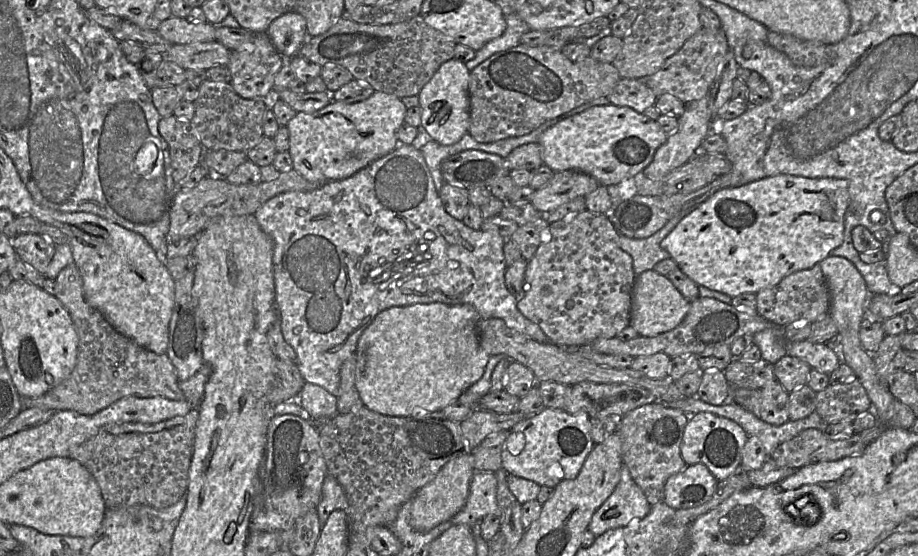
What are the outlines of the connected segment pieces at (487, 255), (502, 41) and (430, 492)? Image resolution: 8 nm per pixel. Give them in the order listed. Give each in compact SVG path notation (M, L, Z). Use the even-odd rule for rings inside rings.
M398 144L389 154L377 159L349 178L322 183L320 187L311 191L289 191L278 194L266 201L255 212L254 216L260 228L273 241L273 274L277 316L281 321L281 331L285 340L296 352L296 365L306 382L321 386L336 397L339 395L342 363L356 353L361 334L376 315L394 306L432 302L442 302L448 305L468 304L477 310L481 319L502 319L508 327L539 343L549 342L543 330L519 311L516 297L506 288L505 270L507 265L503 252L506 239L495 231L473 230L467 227L462 220L450 216L443 207L422 152L411 144Z
M515 12L505 15L504 33L476 51L475 57L466 62L469 72L497 52L508 50L520 44L522 35L530 30L526 22Z
M462 452L444 464L435 478L421 487L412 497L411 527L418 532L428 532L455 516L466 504L474 473L474 459L471 453Z

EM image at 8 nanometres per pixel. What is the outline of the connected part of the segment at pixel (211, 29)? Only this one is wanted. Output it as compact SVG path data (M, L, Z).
M171 16L159 23L157 31L171 44L190 44L215 41L216 28L208 22L195 23Z

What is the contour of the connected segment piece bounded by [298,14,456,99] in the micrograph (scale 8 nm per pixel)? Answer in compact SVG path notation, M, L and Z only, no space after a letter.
M420 14L407 21L386 25L361 24L342 15L325 33L308 37L298 55L320 66L336 64L345 67L355 80L367 82L375 91L401 99L418 96L441 64L454 58L455 45L451 38L429 26Z

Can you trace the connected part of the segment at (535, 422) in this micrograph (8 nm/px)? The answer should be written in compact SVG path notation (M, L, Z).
M546 407L539 414L526 416L509 430L501 452L502 468L510 475L554 489L560 482L579 474L595 445L590 431L590 416L586 412L568 413Z

